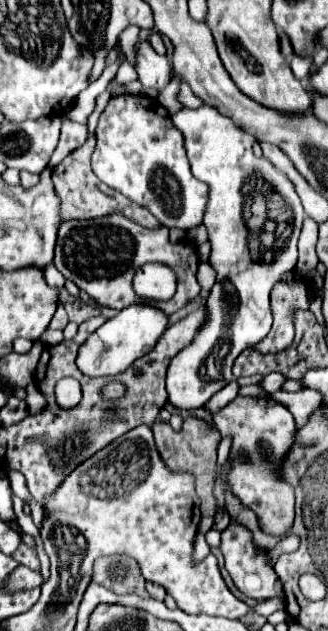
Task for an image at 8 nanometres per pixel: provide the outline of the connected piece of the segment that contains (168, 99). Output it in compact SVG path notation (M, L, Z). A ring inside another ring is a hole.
M175 76L158 97L159 103L167 108L170 115L173 115L173 112L179 112L183 108L183 104L176 98L181 84L183 84L181 76Z

